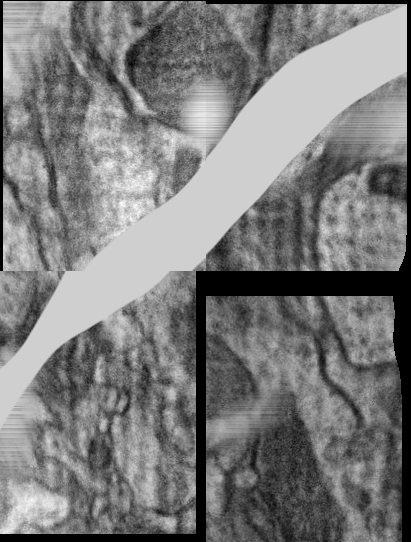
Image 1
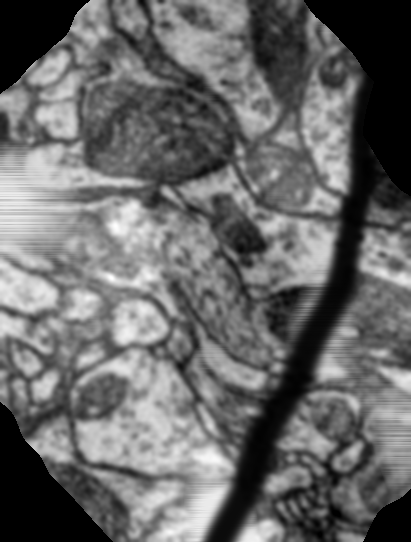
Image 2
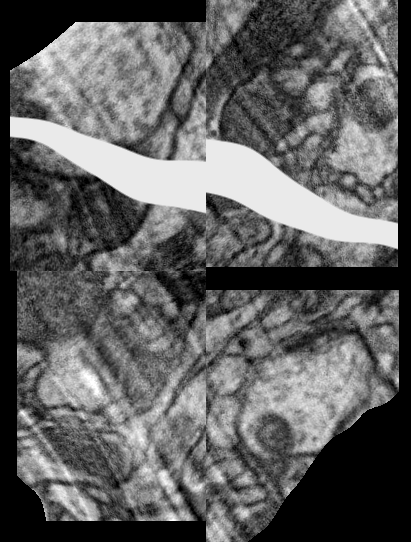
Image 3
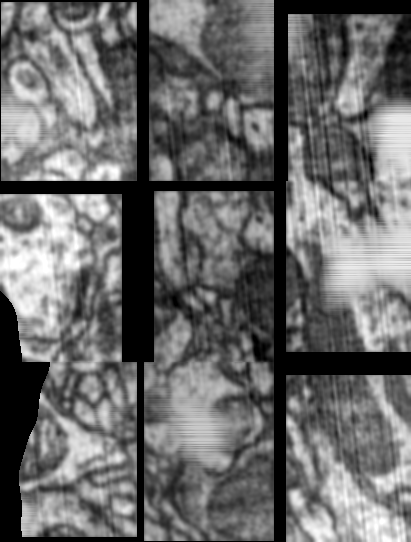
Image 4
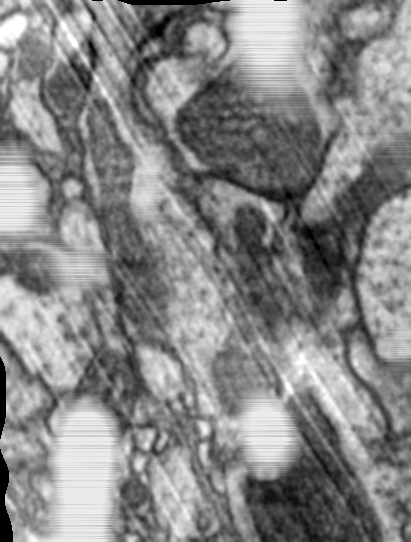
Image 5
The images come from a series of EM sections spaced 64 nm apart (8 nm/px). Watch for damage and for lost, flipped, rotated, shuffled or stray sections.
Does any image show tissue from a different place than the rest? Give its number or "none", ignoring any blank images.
none

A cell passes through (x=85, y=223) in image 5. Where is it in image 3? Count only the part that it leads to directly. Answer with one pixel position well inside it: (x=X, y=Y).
(x=227, y=377)

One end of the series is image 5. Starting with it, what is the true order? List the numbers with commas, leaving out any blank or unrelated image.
5, 1, 2, 4, 3

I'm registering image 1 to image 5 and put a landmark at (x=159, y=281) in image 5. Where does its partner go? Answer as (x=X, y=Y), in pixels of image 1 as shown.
(x=102, y=212)

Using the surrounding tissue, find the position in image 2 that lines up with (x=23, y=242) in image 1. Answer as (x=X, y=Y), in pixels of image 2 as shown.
(x=165, y=378)

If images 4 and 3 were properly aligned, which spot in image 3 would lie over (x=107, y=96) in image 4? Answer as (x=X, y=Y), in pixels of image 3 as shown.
(x=174, y=382)

